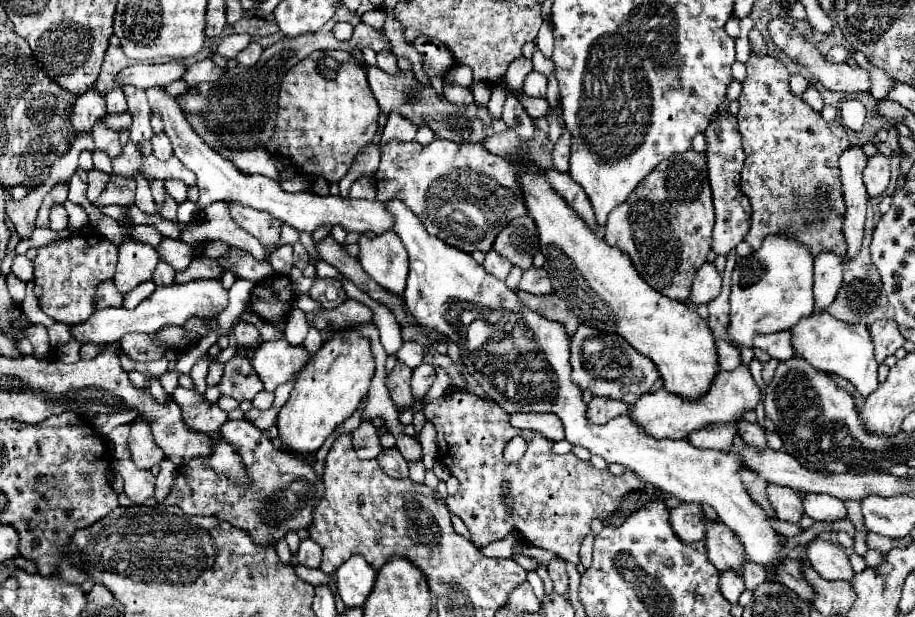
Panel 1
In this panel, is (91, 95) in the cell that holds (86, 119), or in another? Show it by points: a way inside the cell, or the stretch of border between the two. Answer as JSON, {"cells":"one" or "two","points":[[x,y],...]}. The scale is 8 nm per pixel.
{"cells":"one","points":[[85,116]]}

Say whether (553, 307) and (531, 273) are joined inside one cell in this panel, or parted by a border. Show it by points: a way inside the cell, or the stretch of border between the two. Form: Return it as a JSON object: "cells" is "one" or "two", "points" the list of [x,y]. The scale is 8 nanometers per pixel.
{"cells":"two","points":[[518,291],[520,291],[521,293],[533,294],[535,297],[546,297],[554,293]]}

